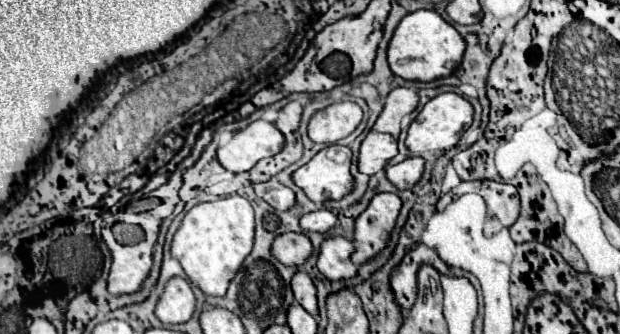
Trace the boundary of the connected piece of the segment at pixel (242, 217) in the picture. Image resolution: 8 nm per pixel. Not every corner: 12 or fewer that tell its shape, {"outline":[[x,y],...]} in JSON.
{"outline":[[240,195],[194,205],[172,257],[206,295],[224,295],[254,241]]}

